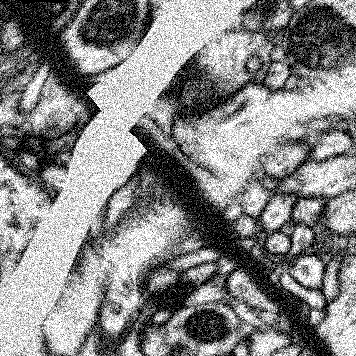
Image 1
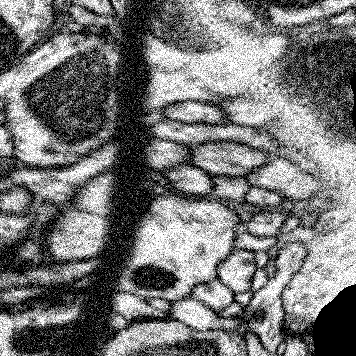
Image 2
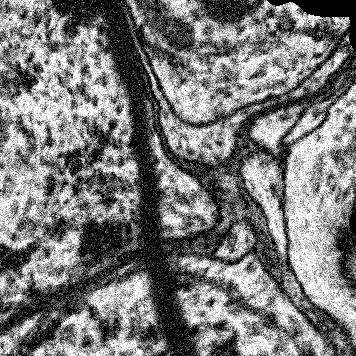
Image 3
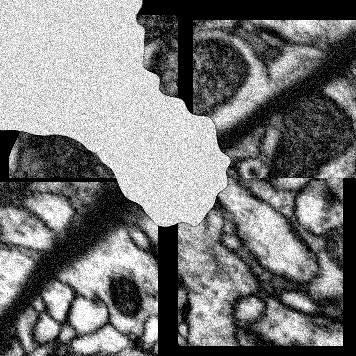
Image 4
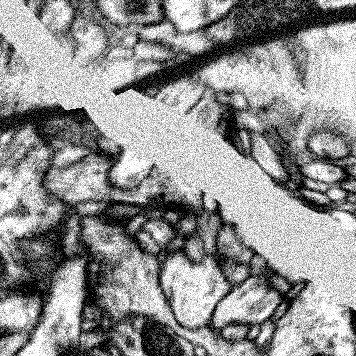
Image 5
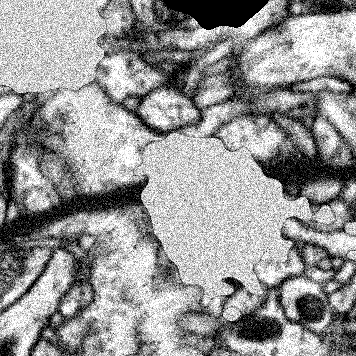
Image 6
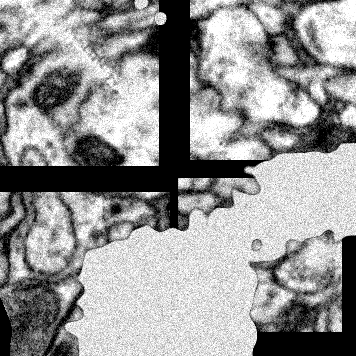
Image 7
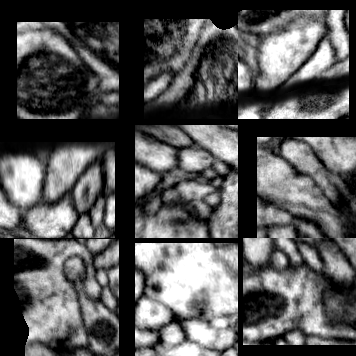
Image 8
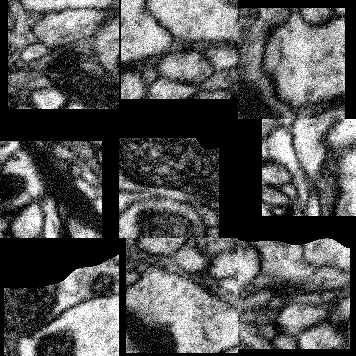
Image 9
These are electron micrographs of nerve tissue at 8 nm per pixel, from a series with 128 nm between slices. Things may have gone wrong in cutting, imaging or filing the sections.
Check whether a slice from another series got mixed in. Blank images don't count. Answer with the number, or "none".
3

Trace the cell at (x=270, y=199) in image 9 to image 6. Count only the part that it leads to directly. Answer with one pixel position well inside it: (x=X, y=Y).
(x=311, y=255)

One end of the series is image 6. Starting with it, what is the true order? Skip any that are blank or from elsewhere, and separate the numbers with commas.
6, 7, 9, 4, 2, 8, 1, 5

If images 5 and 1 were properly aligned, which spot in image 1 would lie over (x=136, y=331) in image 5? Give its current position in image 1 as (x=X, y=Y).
(x=187, y=331)

